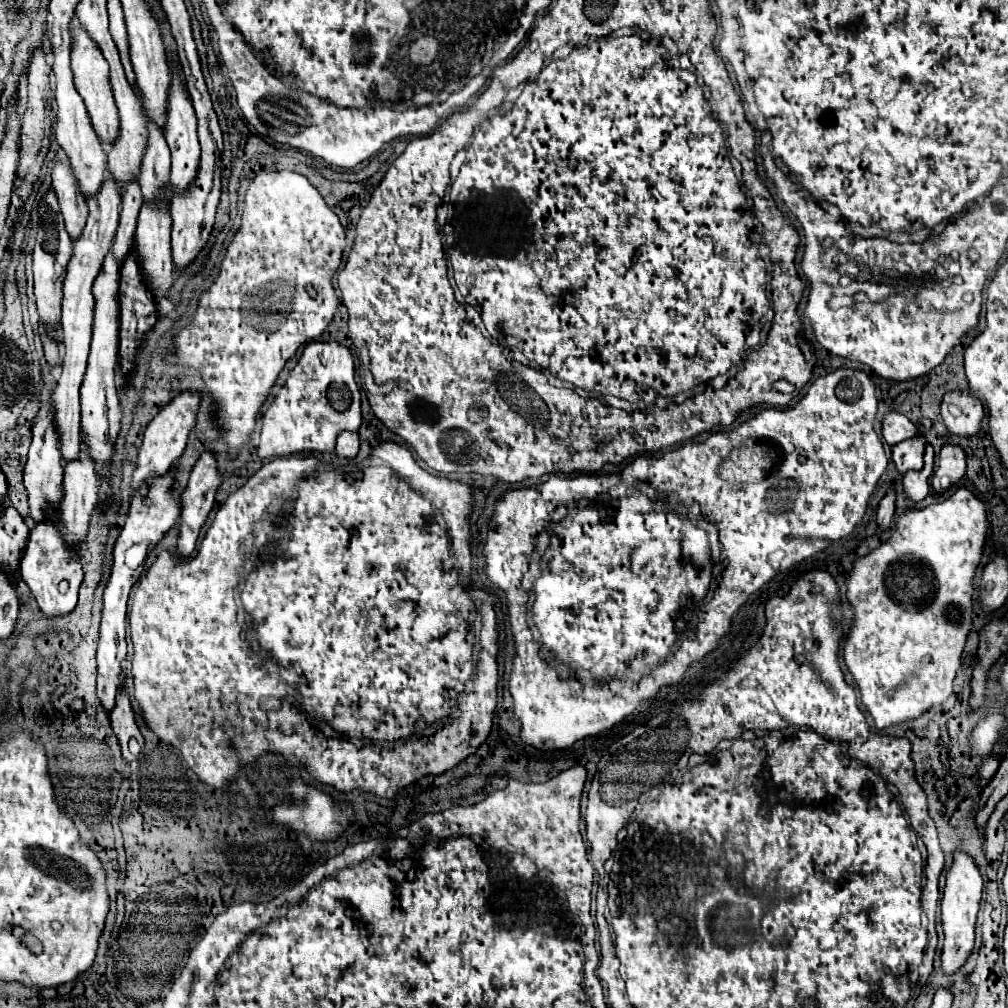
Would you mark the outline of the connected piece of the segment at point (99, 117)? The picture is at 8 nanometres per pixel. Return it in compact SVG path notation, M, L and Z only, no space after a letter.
M74 17L72 21L72 35L74 35L74 45L72 45L72 71L74 71L74 83L78 87L80 97L86 103L92 127L98 135L98 139L102 143L114 143L120 135L120 123L118 123L118 111L116 111L116 103L112 99L112 89L108 83L108 63L106 59L100 55L100 49L96 47L96 43L92 43L92 39L88 39L88 33L82 31L78 19Z

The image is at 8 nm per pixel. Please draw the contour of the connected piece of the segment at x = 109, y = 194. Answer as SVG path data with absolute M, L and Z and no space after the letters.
M106 179L104 187L98 195L88 199L88 223L84 227L84 235L76 239L74 255L68 263L66 281L64 281L64 303L62 303L62 343L64 343L64 361L62 361L62 375L60 381L52 393L52 415L54 425L60 437L60 453L62 463L70 463L78 459L80 453L80 385L82 377L86 373L86 361L90 353L90 339L92 339L92 319L94 319L94 295L92 295L92 283L96 275L100 273L100 267L104 263L104 257L108 249L112 247L118 217L120 217L120 193L114 179Z

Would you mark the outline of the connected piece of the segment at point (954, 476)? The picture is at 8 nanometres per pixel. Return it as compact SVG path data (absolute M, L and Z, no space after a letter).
M944 445L940 451L940 463L932 477L932 487L936 491L944 491L958 483L966 473L966 453L960 445Z

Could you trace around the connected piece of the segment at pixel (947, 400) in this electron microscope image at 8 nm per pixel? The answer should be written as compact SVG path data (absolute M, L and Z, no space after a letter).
M950 391L942 399L942 419L950 433L974 435L984 417L982 401L966 391Z

